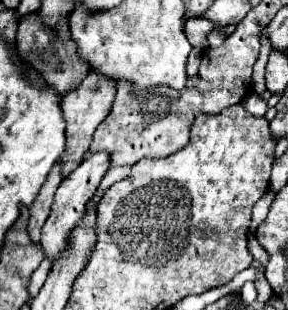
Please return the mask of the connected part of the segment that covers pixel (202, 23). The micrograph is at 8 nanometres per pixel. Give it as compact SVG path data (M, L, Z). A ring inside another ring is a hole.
M189 17L185 21L185 31L187 31L187 37L191 41L191 45L197 49L197 51L205 51L207 49L207 35L209 31L213 29L213 21L205 19L205 17Z

